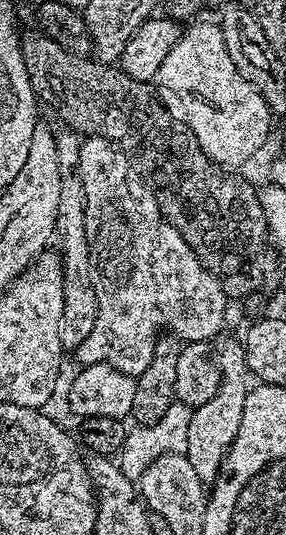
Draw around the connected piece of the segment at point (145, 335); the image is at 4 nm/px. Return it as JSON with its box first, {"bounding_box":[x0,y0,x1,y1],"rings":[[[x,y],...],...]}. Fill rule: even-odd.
{"bounding_box":[74,136,230,376],"rings":[[[88,136],[81,141],[80,155],[74,169],[80,175],[84,189],[86,240],[92,265],[92,287],[98,300],[94,332],[90,332],[90,336],[86,336],[86,340],[82,340],[74,352],[74,358],[80,361],[79,365],[86,367],[105,362],[123,374],[139,376],[150,368],[156,340],[164,331],[175,334],[184,344],[211,343],[224,326],[224,317],[230,305],[228,293],[200,263],[198,256],[194,256],[190,244],[186,244],[186,240],[182,240],[182,236],[164,219],[152,191],[132,169],[128,157],[110,140]]]}

